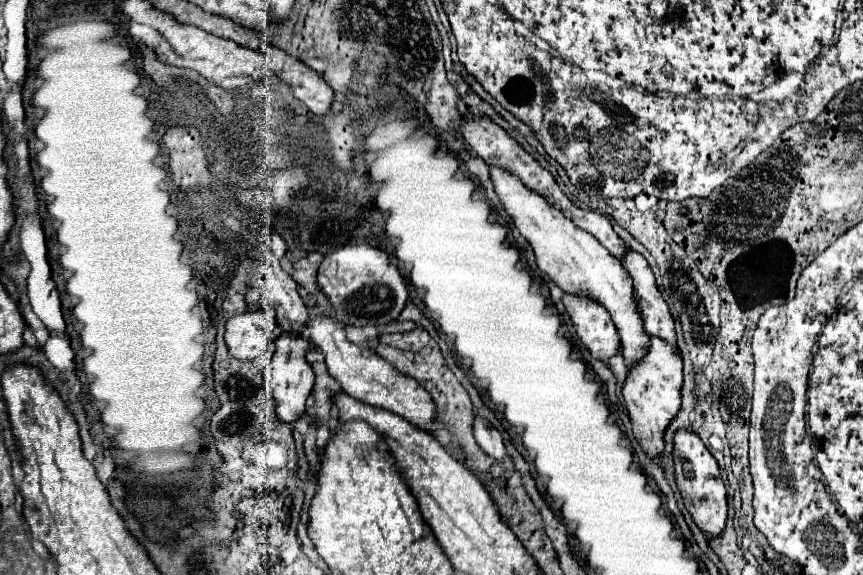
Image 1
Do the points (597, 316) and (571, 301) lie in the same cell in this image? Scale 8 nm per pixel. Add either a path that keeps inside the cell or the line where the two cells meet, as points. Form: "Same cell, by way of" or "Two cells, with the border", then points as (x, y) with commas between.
Same cell, by way of (588, 314)

